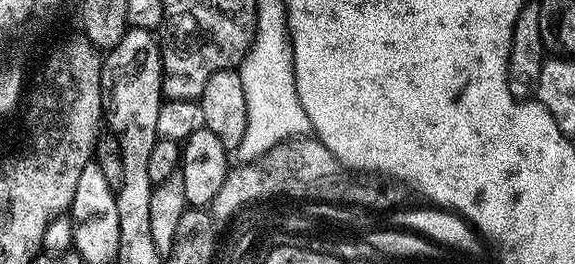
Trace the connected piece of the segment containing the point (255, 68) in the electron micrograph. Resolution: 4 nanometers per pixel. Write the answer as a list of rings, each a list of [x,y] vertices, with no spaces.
[[[275,20],[273,27],[265,22],[258,26],[253,47],[239,68],[243,93],[247,97],[248,117],[247,133],[243,133],[243,141],[235,152],[238,164],[255,163],[272,150],[270,144],[274,140],[287,135],[289,130],[305,130],[310,126],[309,117],[299,101],[293,76],[293,45],[289,42],[286,20]]]

